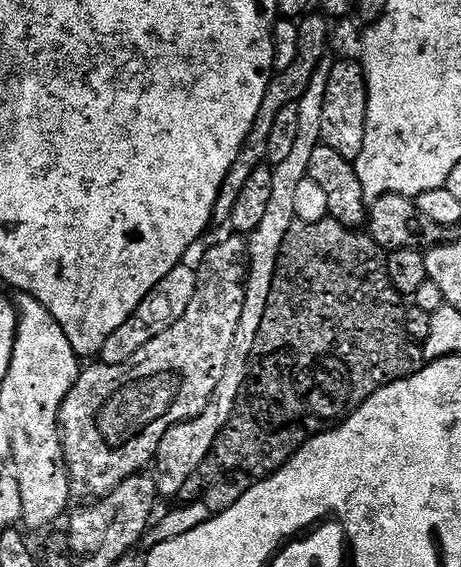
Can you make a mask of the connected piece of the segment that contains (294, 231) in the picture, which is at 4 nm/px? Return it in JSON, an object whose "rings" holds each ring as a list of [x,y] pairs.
{"rings":[[[331,218],[322,222],[302,222],[296,220],[286,230],[286,238],[282,242],[282,250],[278,254],[278,266],[274,274],[274,282],[270,290],[270,302],[266,302],[266,314],[262,317],[262,326],[258,330],[258,338],[254,342],[252,360],[248,364],[248,377],[238,394],[238,402],[234,406],[234,414],[230,414],[230,420],[218,434],[210,454],[202,462],[202,466],[190,478],[186,478],[186,486],[182,486],[179,499],[184,502],[196,502],[203,497],[204,489],[225,472],[245,472],[253,478],[267,478],[280,469],[300,447],[313,435],[319,433],[325,426],[335,425],[358,411],[375,392],[390,386],[399,380],[410,378],[415,372],[424,367],[423,347],[412,339],[411,334],[404,325],[405,305],[402,303],[400,291],[390,282],[388,273],[388,257],[383,248],[374,242],[367,231],[347,228],[342,222]]]}

